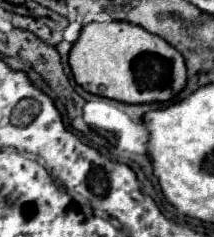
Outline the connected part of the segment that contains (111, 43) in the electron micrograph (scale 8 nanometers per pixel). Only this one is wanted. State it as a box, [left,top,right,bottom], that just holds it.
[69,21,187,103]

